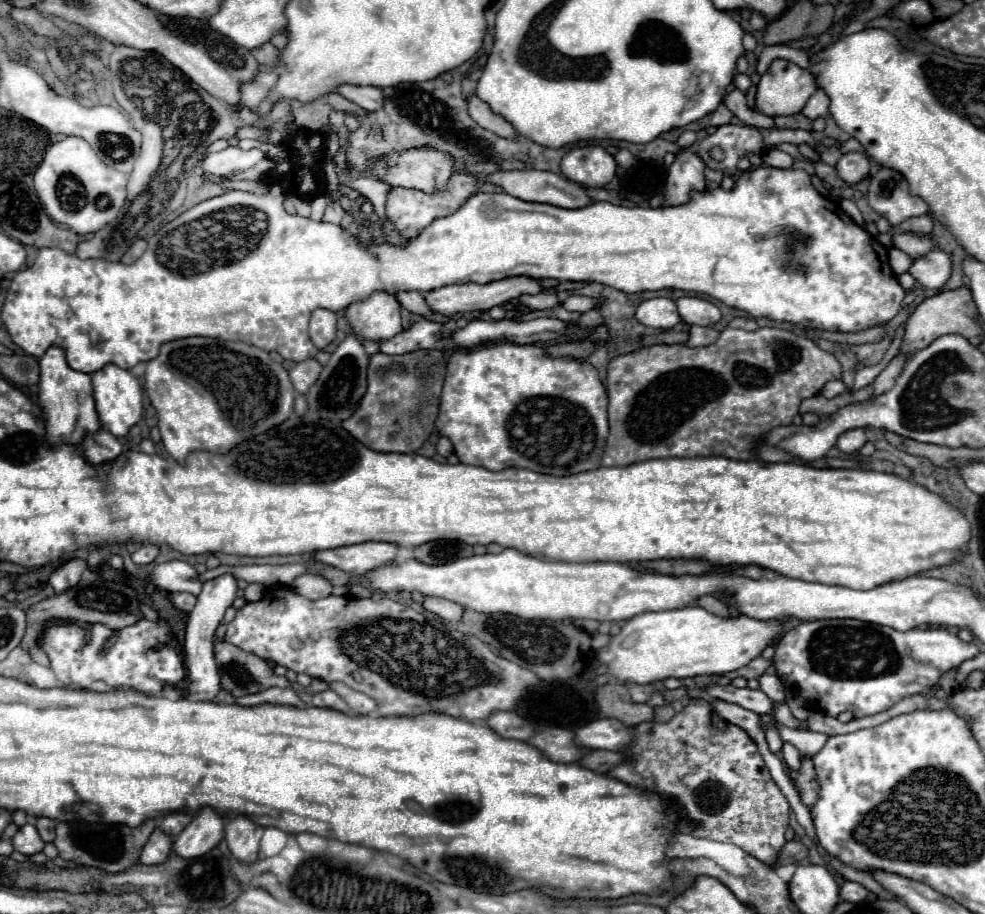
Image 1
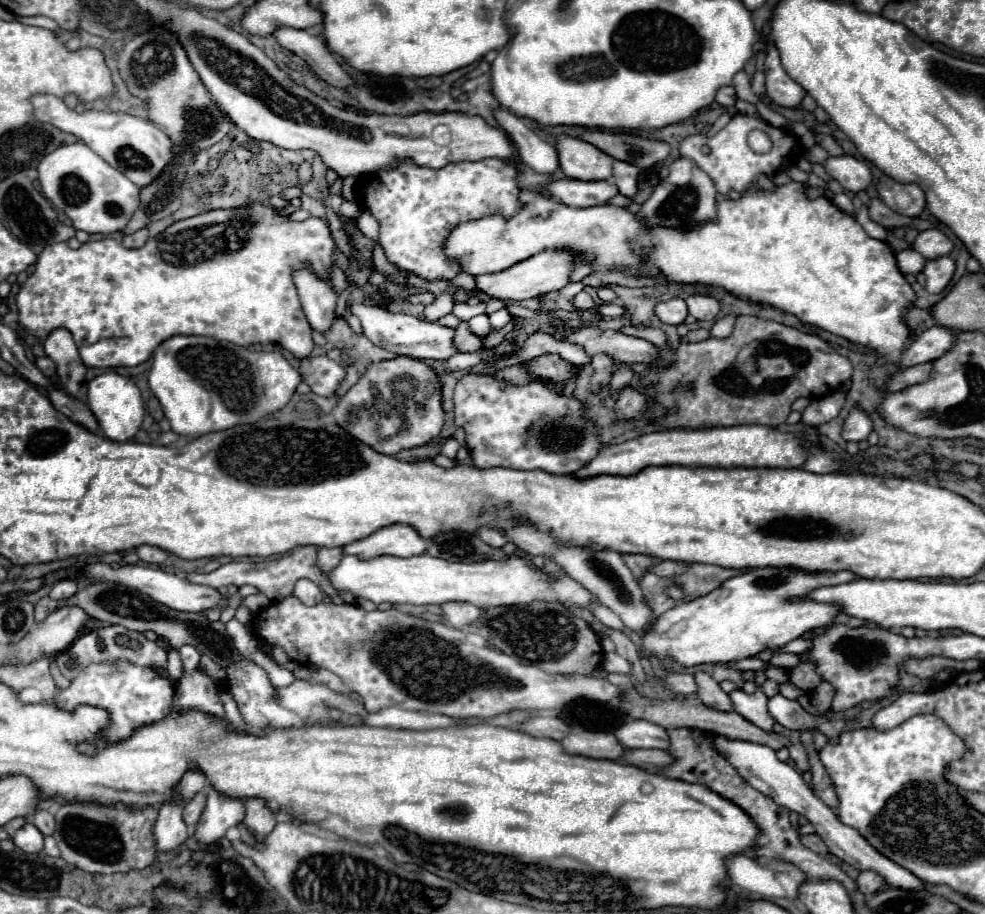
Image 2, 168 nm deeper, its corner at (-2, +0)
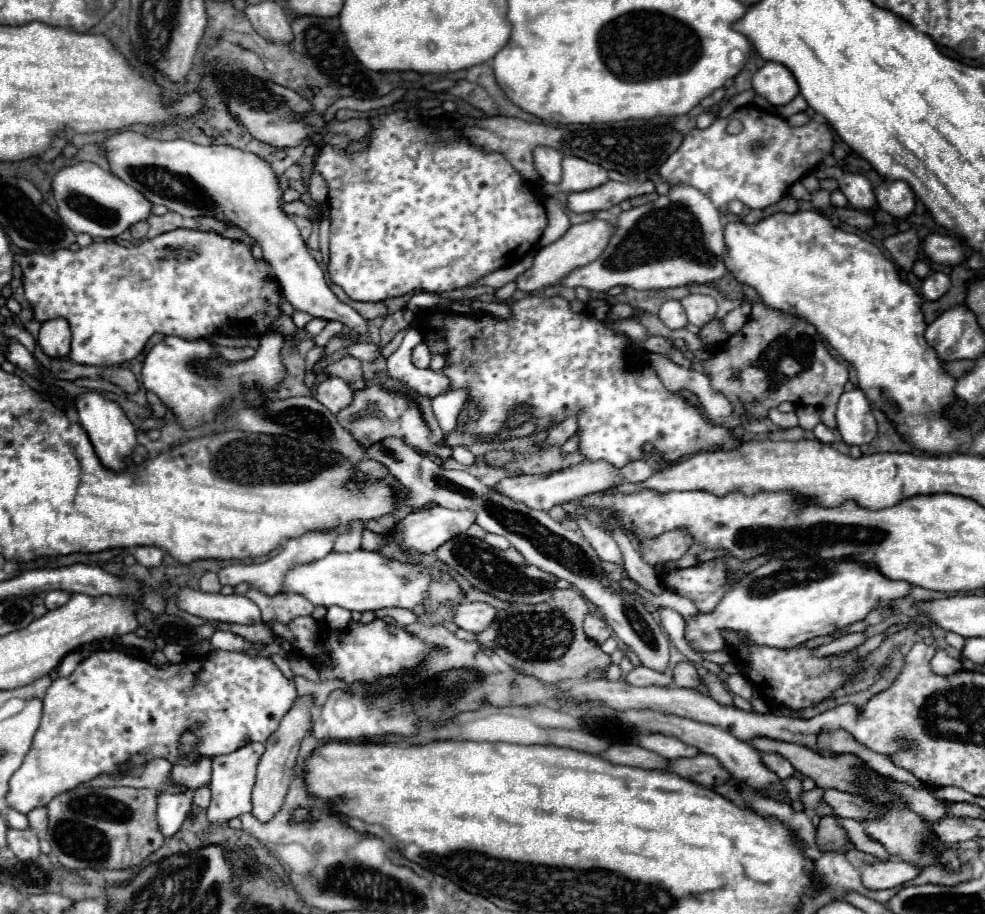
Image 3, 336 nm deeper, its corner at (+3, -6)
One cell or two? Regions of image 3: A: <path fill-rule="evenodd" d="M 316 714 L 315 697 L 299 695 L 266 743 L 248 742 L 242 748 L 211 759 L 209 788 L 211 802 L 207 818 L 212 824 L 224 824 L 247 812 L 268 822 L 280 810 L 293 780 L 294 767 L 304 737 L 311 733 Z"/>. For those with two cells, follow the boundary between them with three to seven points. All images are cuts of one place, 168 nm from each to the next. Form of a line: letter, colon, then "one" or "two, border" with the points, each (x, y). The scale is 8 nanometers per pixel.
A: two, border (265, 743), (265, 749), (256, 767), (255, 784), (251, 791), (251, 811)

